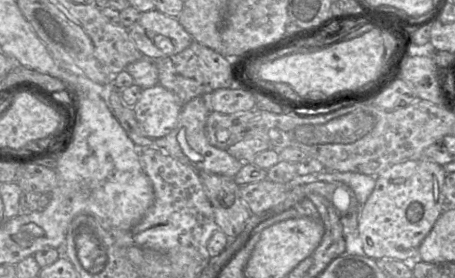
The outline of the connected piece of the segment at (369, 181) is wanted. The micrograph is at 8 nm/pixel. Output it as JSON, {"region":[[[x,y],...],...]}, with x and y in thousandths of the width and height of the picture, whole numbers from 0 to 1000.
{"region":[[[703,619],[677,629],[653,629],[637,658],[629,658],[629,665],[655,669],[697,651],[743,651],[760,662],[778,691],[787,727],[800,737],[822,683],[826,637],[782,619]]]}

